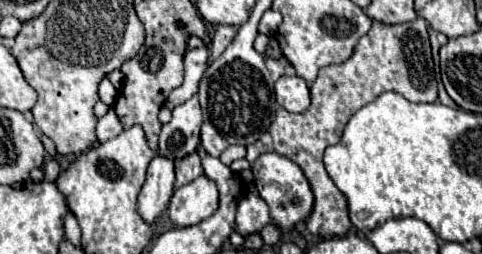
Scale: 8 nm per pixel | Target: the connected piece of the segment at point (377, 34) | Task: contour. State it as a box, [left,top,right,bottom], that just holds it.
[269,17,437,237]

